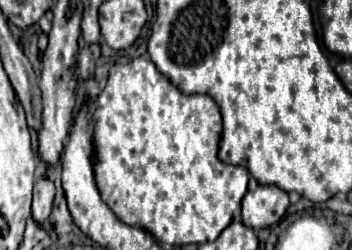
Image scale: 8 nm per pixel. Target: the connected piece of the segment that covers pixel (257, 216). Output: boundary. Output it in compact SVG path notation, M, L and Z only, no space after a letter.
M260 184L255 190L247 190L242 198L242 222L254 230L276 226L286 214L288 204L290 200L284 190L272 184Z

